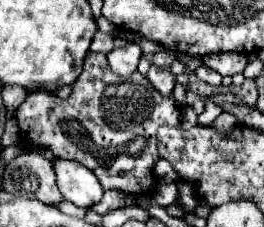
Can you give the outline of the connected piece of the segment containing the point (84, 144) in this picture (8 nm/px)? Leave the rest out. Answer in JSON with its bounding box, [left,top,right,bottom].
[16,54,182,196]

